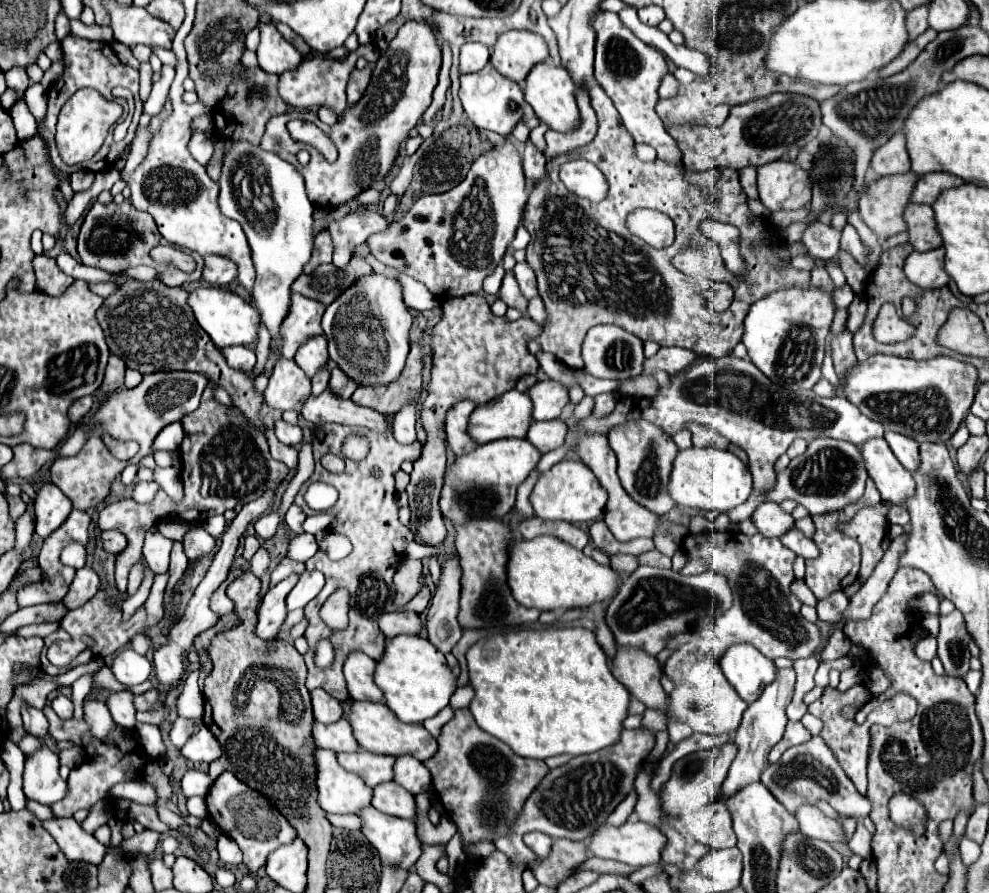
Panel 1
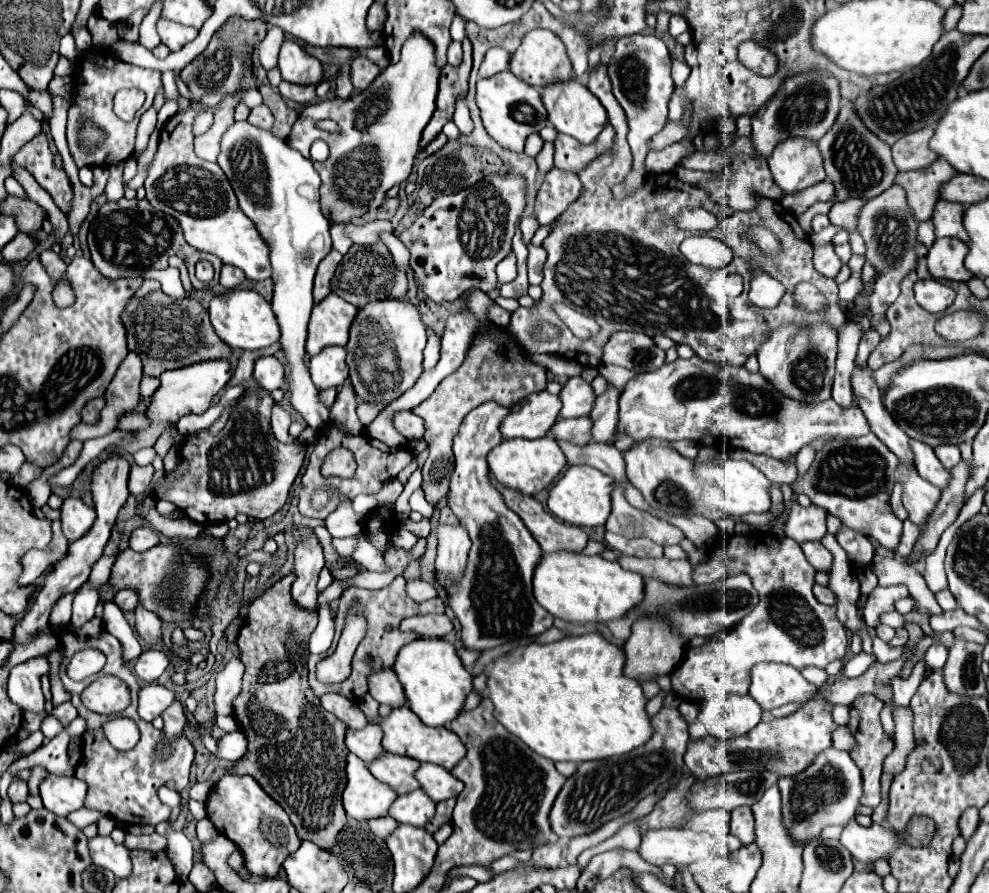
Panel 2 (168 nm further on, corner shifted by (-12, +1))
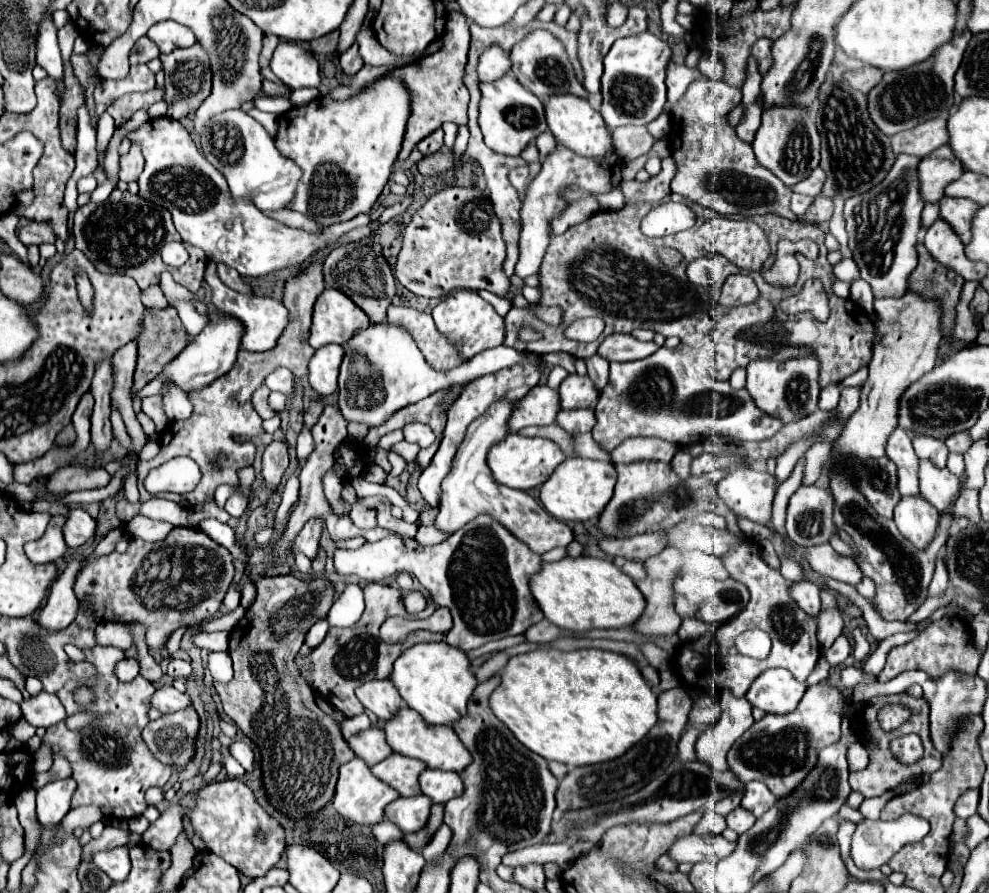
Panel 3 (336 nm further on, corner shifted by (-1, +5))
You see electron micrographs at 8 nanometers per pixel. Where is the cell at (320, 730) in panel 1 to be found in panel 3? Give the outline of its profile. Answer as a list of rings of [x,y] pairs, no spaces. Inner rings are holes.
[[[371,725],[367,731],[357,733],[355,737],[349,739],[349,745],[353,747],[355,755],[361,757],[369,767],[375,763],[381,763],[385,757],[393,753],[393,749],[385,741],[383,729]]]

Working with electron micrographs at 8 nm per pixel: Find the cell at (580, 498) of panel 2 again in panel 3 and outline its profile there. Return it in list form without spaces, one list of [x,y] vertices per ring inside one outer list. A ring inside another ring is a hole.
[[[571,457],[571,459],[565,459],[547,479],[547,483],[541,487],[541,501],[545,509],[559,521],[595,519],[601,515],[605,505],[611,501],[615,481],[617,481],[617,473],[611,461]]]

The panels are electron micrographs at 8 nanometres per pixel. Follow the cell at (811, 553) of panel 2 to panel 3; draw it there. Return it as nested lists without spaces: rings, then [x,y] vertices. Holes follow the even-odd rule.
[[[819,545],[819,547],[809,547],[805,549],[805,557],[809,561],[809,565],[813,567],[813,571],[849,583],[849,585],[857,585],[861,581],[861,569],[855,563],[853,557],[839,557],[839,553],[831,547],[831,545]]]

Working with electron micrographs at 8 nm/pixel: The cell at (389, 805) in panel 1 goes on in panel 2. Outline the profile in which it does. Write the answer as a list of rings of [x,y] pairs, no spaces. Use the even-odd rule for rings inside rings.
[[[416,789],[410,793],[398,795],[398,799],[390,807],[390,815],[398,823],[424,827],[432,819],[434,807],[436,807],[436,803],[422,789]]]

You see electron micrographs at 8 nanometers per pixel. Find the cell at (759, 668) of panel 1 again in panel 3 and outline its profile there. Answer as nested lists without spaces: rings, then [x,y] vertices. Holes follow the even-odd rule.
[[[769,669],[747,691],[747,699],[753,707],[765,713],[791,713],[801,697],[805,695],[805,685],[797,683],[787,669]]]

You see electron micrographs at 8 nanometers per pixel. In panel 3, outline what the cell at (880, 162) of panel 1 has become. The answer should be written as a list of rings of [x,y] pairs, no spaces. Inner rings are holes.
[[[943,117],[929,119],[909,131],[901,131],[891,137],[891,145],[897,155],[909,153],[909,155],[919,155],[919,157],[929,155],[931,151],[945,145],[947,141],[949,141],[947,119]]]

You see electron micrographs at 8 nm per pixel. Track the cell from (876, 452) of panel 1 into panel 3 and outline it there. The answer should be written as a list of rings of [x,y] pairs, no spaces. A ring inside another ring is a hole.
[[[903,497],[895,509],[895,525],[917,549],[927,549],[935,539],[941,513],[923,497]]]

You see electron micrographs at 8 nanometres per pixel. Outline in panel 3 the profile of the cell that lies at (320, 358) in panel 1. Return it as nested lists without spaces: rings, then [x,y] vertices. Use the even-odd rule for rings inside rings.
[[[325,345],[313,355],[309,363],[309,383],[321,397],[337,391],[337,375],[343,353],[345,351],[341,345]]]

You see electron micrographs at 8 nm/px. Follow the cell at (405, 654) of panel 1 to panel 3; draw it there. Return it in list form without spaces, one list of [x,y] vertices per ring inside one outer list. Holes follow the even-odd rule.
[[[445,641],[419,643],[403,651],[403,655],[395,661],[391,681],[399,689],[403,701],[421,713],[421,717],[431,725],[453,725],[459,721],[467,713],[467,701],[479,685],[471,671],[469,657]]]

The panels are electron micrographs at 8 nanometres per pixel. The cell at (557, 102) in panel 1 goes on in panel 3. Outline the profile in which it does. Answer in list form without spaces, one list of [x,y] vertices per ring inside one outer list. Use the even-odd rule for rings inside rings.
[[[551,95],[545,103],[545,115],[547,115],[547,125],[555,135],[557,143],[565,145],[573,153],[581,157],[605,157],[611,151],[613,147],[611,131],[605,125],[601,113],[595,111],[587,99],[573,95]]]

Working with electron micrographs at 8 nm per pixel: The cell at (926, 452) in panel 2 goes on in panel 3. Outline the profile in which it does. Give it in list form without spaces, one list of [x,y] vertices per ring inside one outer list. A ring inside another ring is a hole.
[[[921,459],[919,463],[919,487],[921,497],[925,497],[937,511],[949,509],[953,499],[959,493],[959,479],[947,469],[937,469],[931,461]]]

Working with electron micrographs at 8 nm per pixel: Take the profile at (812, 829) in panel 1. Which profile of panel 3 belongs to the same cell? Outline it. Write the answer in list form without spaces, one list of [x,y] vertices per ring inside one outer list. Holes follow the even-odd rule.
[[[905,815],[905,817],[899,817],[895,821],[881,821],[881,819],[871,821],[871,819],[865,819],[865,821],[857,823],[857,829],[853,833],[851,857],[853,857],[853,861],[855,861],[855,865],[859,869],[865,869],[865,871],[879,869],[897,851],[901,851],[907,843],[921,841],[927,833],[929,833],[929,823],[925,819],[921,819],[921,817],[915,817],[915,815]]]

